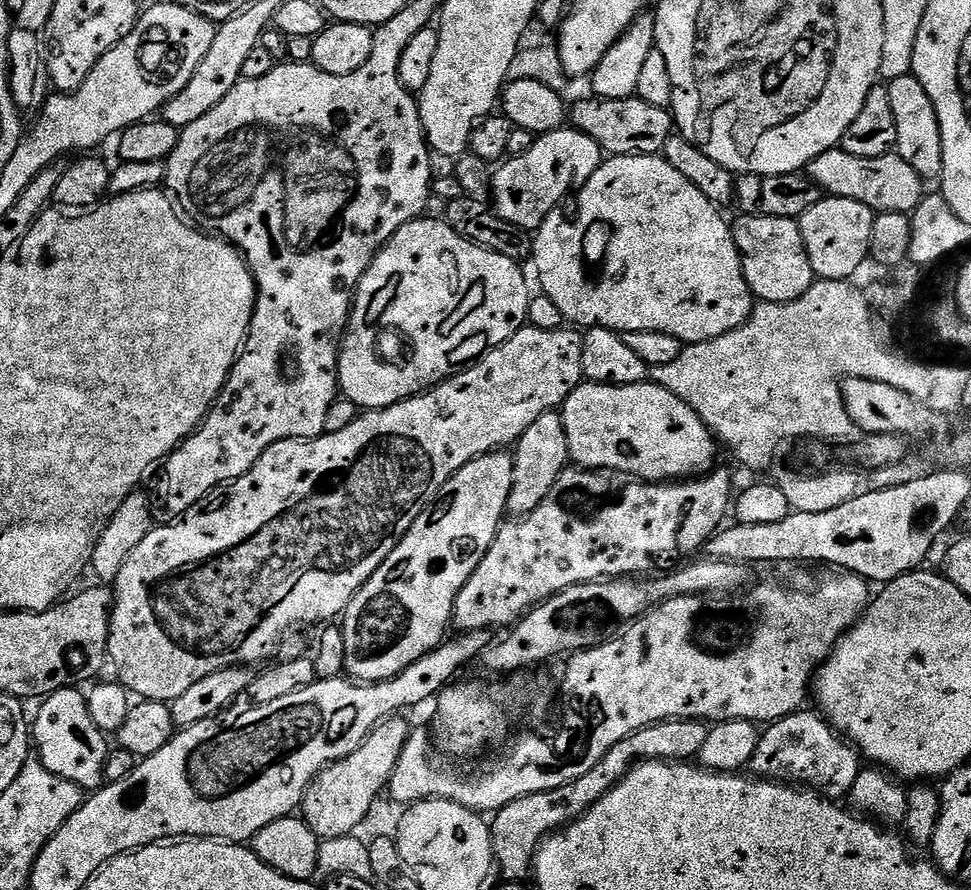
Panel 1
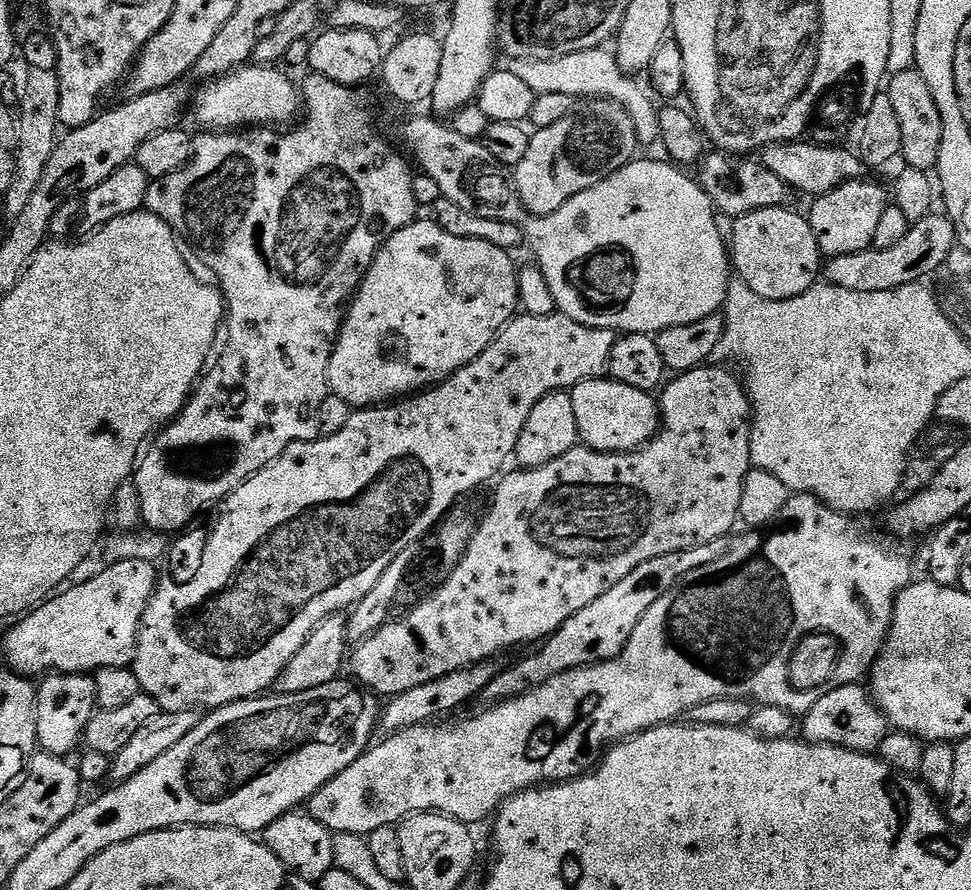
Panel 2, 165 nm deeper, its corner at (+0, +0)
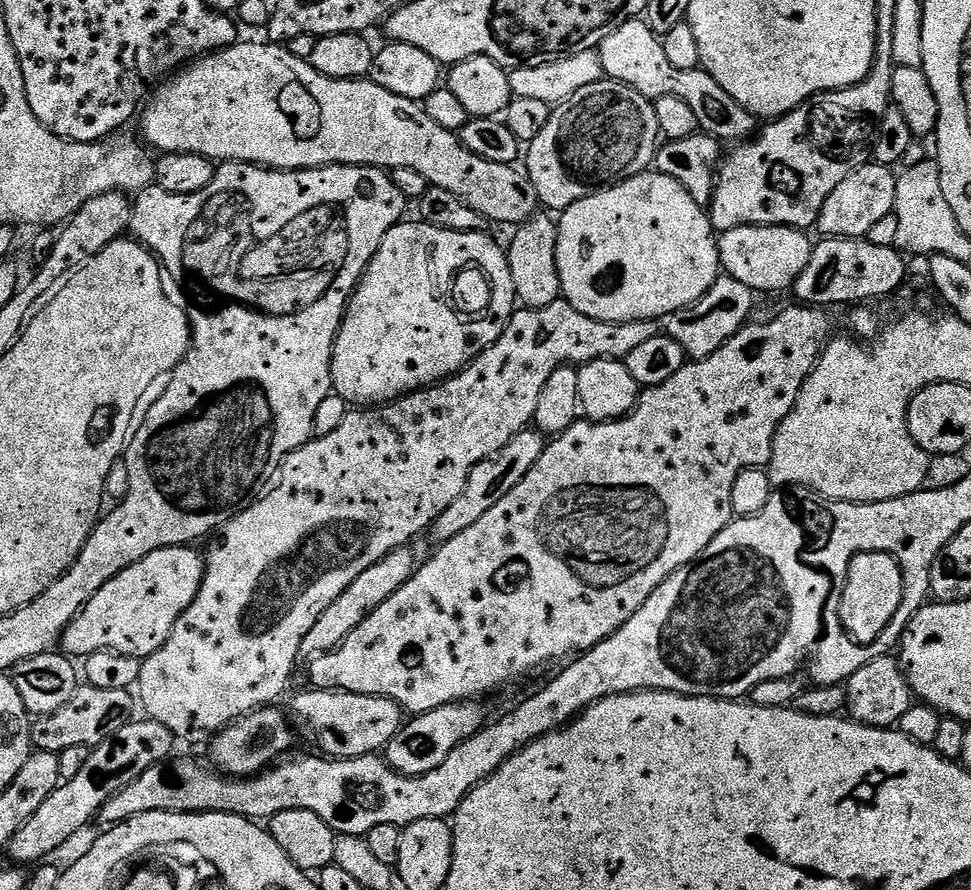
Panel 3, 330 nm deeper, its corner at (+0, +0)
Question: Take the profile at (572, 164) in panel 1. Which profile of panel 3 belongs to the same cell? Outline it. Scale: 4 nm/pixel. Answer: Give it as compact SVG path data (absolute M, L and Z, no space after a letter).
M605 78L590 86L582 86L578 94L553 107L550 122L546 122L542 134L538 134L538 138L534 138L534 142L527 145L526 175L534 186L537 201L543 207L545 204L548 208L563 210L586 198L591 192L610 188L649 171L653 167L661 140L655 103L638 94L638 90Z

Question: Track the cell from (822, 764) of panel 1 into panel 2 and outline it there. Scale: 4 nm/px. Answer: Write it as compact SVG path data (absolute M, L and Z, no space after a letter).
M860 682L825 692L809 712L803 713L802 728L803 724L802 736L809 744L839 744L842 748L869 754L879 753L882 738L890 731L884 711L872 699L871 691Z

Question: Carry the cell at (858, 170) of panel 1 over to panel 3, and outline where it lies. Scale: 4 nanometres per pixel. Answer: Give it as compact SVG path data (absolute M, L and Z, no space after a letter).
M643 19L627 20L610 38L606 38L600 43L598 49L600 61L604 67L604 75L607 79L616 80L619 84L630 86L638 90L650 101L656 101L663 96L673 96L682 98L682 102L688 103L694 114L698 117L700 132L705 136L712 136L721 142L748 142L757 135L757 121L710 78L710 74L703 68L694 70L678 70L666 58L666 50L661 37L657 36Z

